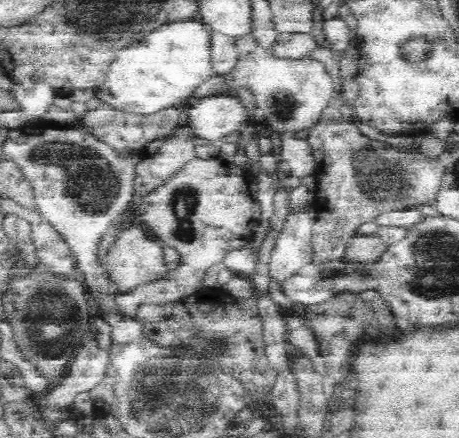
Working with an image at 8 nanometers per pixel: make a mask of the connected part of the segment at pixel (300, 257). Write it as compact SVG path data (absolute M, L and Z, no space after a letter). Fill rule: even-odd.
M289 212L269 260L272 283L281 285L298 272L302 266L311 264L316 251L310 244L310 220L306 212Z

